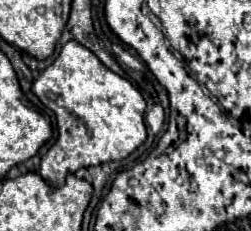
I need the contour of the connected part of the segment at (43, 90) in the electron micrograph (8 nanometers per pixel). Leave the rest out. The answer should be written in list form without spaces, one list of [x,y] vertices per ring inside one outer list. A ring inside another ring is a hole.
[[[77,41],[63,45],[59,57],[33,83],[33,93],[57,115],[57,141],[41,159],[39,175],[61,187],[69,173],[129,157],[145,139],[145,99],[127,79],[107,69],[95,53]]]

